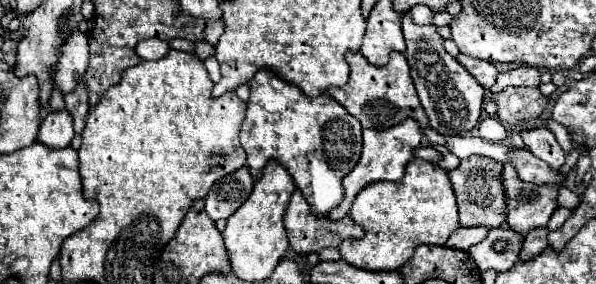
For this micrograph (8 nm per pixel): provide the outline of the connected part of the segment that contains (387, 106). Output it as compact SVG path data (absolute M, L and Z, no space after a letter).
M349 52L345 54L349 66L351 66L351 76L345 86L331 86L327 92L347 108L351 116L355 116L363 128L391 128L403 122L405 118L415 118L421 128L427 128L427 114L419 102L419 96L415 92L407 60L401 52L393 52L389 58L387 66L373 66L367 62L367 58L361 52Z

